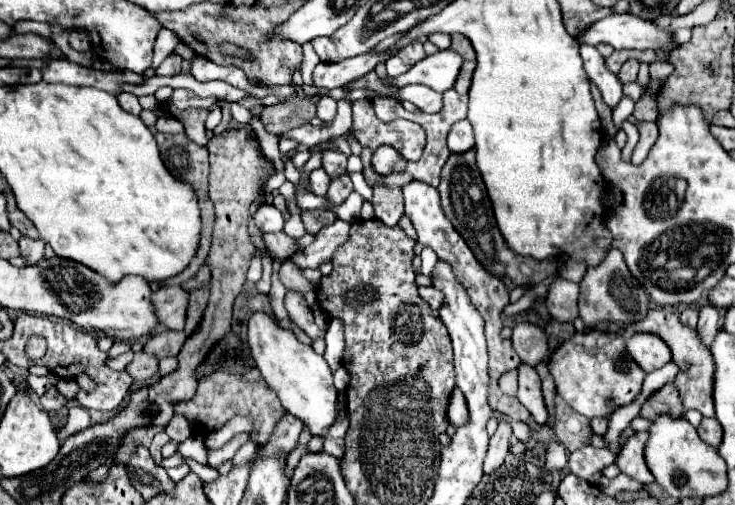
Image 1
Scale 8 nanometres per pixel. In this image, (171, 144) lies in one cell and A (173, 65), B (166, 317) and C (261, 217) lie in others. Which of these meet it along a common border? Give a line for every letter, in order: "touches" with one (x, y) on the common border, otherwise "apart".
A: apart
B: touches (171, 284)
C: apart

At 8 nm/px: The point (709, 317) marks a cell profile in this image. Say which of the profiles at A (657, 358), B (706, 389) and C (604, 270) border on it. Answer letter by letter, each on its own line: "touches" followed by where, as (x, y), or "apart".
A: apart
B: touches (701, 338)
C: apart

